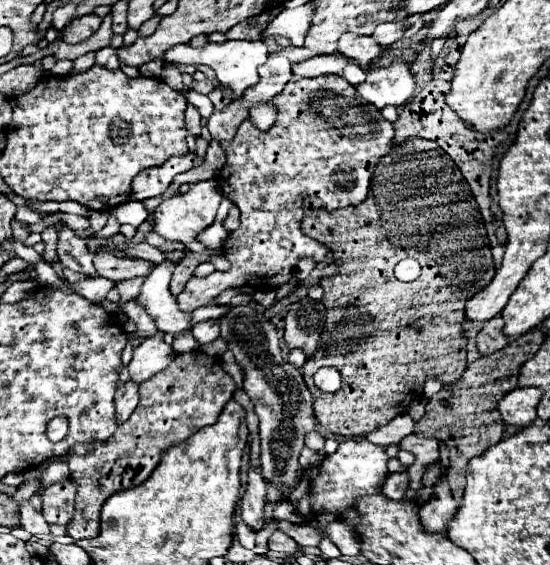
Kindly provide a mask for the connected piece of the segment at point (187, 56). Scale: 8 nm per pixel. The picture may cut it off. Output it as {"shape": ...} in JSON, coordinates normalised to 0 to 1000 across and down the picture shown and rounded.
{"shape":[[[413,71],[405,78],[376,78],[367,85],[351,85],[338,78],[325,78],[307,85],[300,92],[300,110],[333,113],[333,115],[376,115],[384,117],[395,131],[395,142],[420,156],[427,163],[427,173],[438,173],[442,163],[471,145],[471,131],[467,120],[475,113],[482,113],[485,106],[485,81],[475,71]]]}

